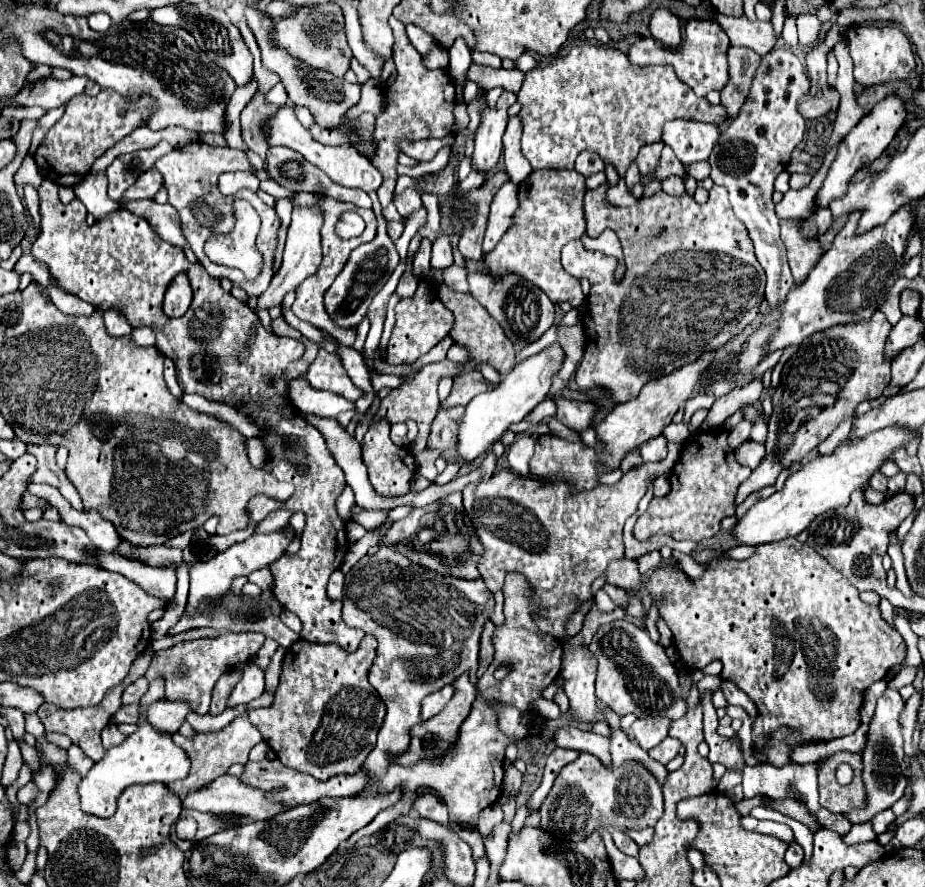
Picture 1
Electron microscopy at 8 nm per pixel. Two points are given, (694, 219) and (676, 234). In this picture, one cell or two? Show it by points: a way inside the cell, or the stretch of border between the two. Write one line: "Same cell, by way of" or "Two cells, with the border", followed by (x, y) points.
Same cell, by way of (690, 233)

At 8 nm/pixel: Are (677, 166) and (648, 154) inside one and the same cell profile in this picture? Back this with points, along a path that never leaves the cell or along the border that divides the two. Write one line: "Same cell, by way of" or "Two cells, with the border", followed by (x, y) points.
Two cells, with the border (652, 180), (651, 176), (653, 174), (653, 171), (656, 170), (657, 165), (659, 164), (664, 146)

